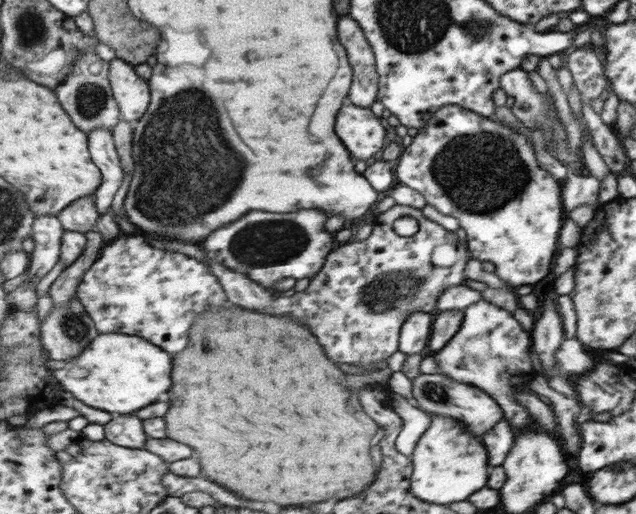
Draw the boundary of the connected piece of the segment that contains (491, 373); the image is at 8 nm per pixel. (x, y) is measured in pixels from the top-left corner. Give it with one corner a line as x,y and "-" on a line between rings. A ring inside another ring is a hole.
477,301
469,309
465,307
462,312
465,314
461,323
463,329
455,332
451,345
447,343
445,347
431,354
439,372
453,381
475,385
477,389
491,393
491,397
495,397
495,401
501,406
504,419
514,435
520,431
538,429
535,418
511,396
534,375
529,360
530,332
522,329
511,312
493,307
485,301
-
521,375
525,375
524,379
521,379

